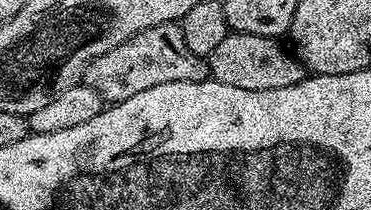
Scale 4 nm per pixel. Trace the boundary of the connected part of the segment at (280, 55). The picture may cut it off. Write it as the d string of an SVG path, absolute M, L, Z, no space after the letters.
M230 31L207 60L212 80L227 83L227 87L243 87L243 91L275 91L279 87L291 87L307 76L305 66L297 60L290 46L276 37Z

